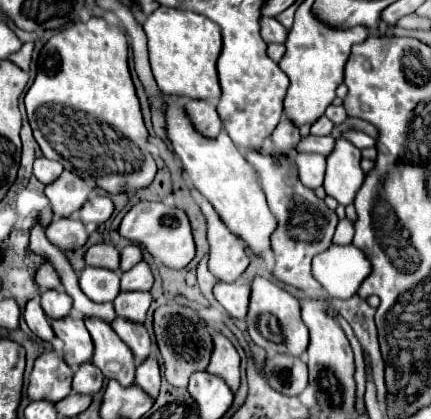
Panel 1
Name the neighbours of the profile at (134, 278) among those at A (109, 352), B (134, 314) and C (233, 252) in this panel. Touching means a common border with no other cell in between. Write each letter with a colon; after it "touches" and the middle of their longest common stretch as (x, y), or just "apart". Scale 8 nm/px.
A: apart
B: touches (135, 290)
C: apart

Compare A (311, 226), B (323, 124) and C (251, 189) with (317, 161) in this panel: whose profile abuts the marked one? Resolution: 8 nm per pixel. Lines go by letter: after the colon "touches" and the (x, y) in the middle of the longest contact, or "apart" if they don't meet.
A: touches (299, 175)
B: apart
C: apart

